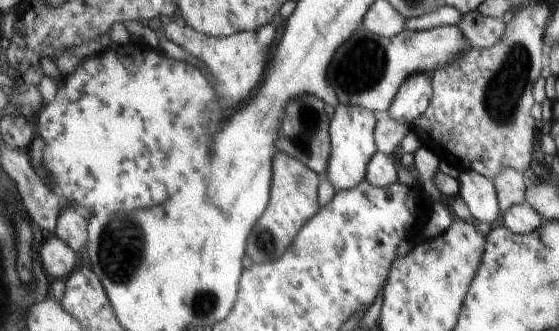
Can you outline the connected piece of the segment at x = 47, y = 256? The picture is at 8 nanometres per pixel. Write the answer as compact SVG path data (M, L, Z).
M55 235L46 236L47 243L43 247L43 257L41 257L41 267L43 272L49 273L55 279L65 281L66 277L73 273L77 265L77 257L69 244L61 241Z

